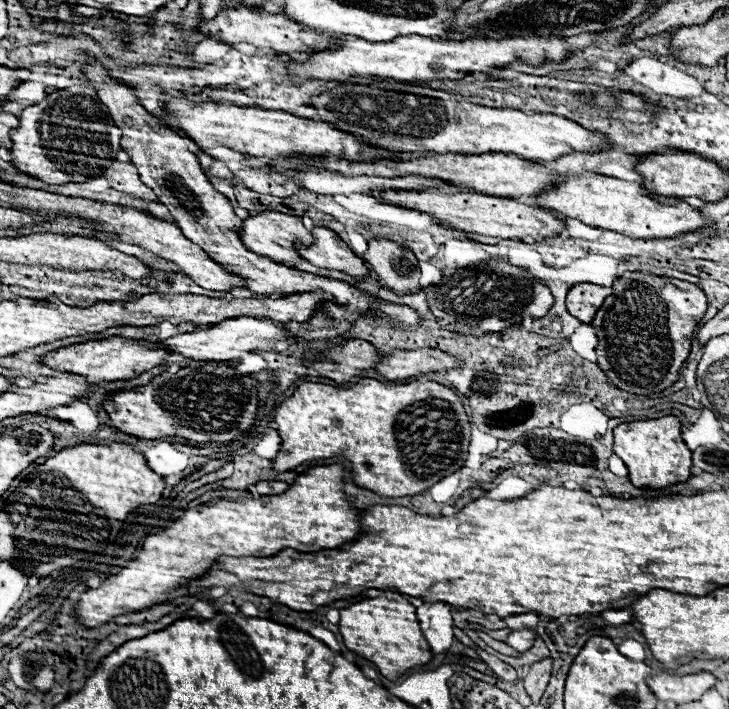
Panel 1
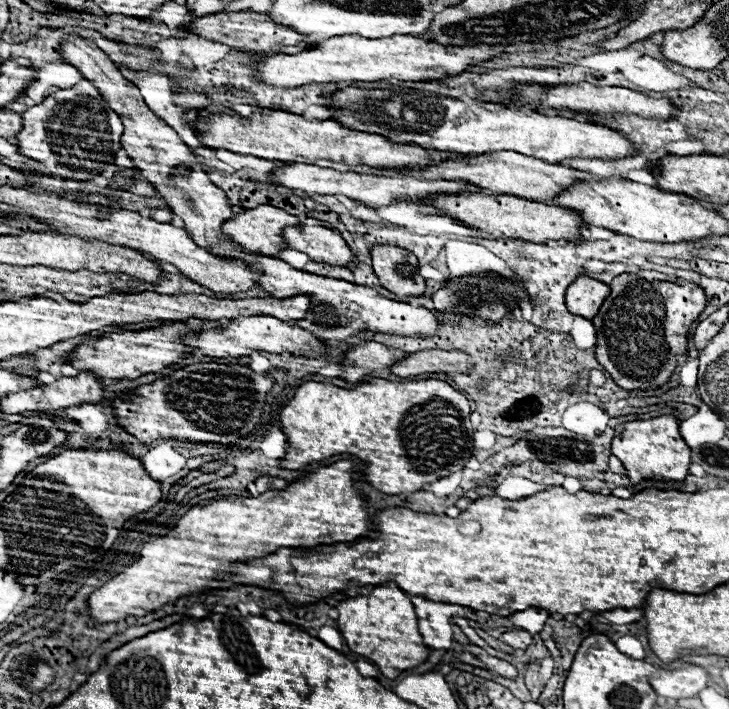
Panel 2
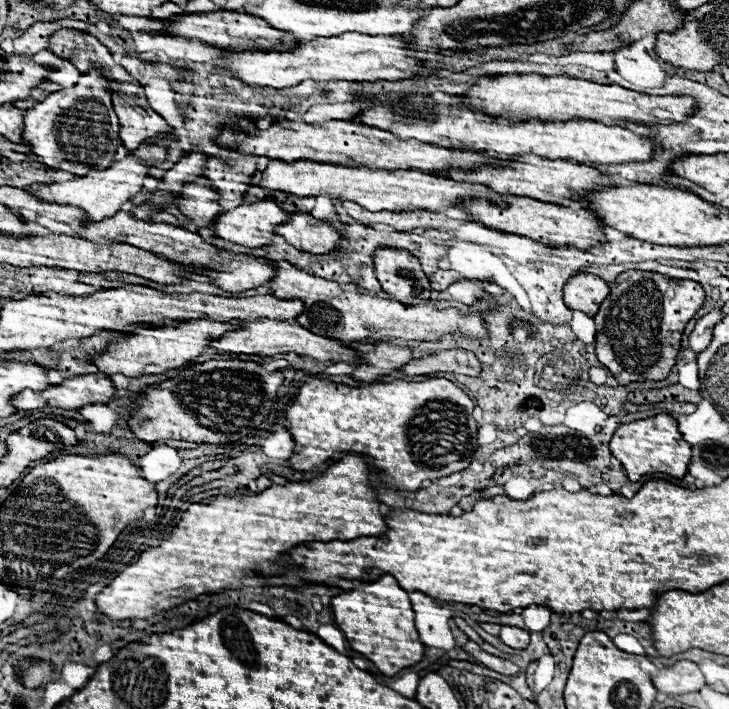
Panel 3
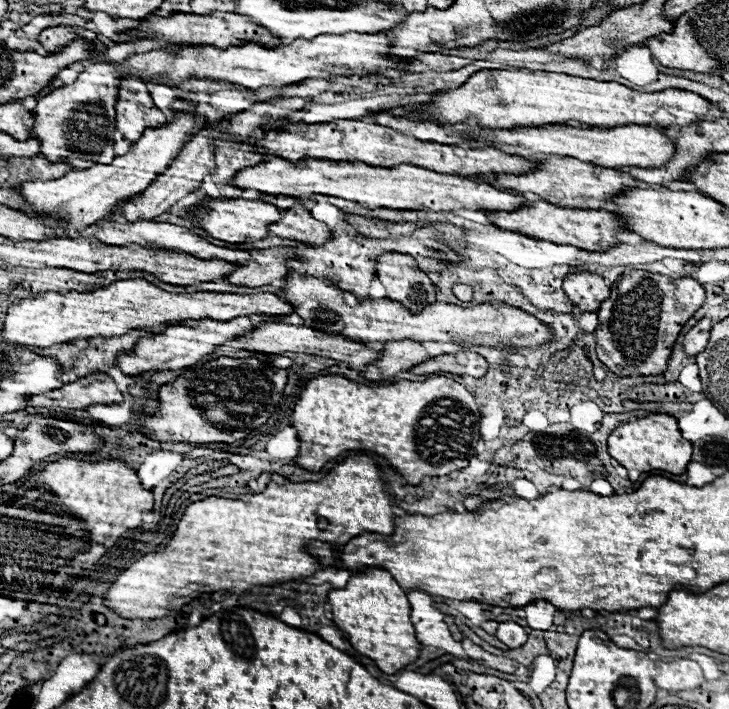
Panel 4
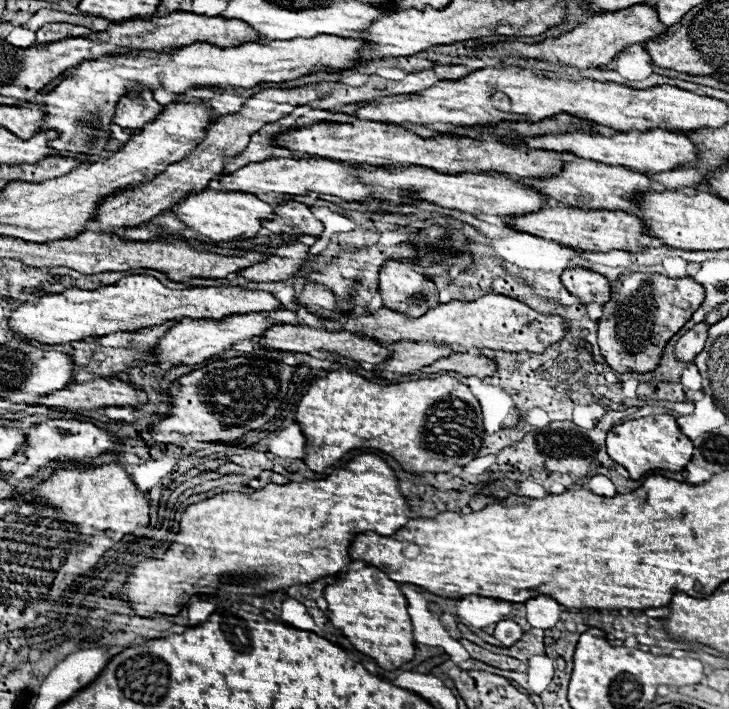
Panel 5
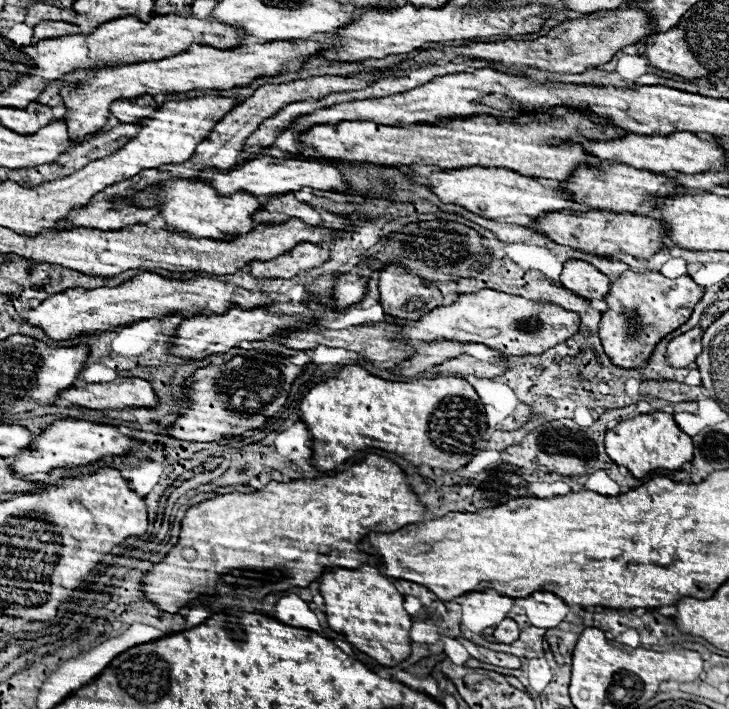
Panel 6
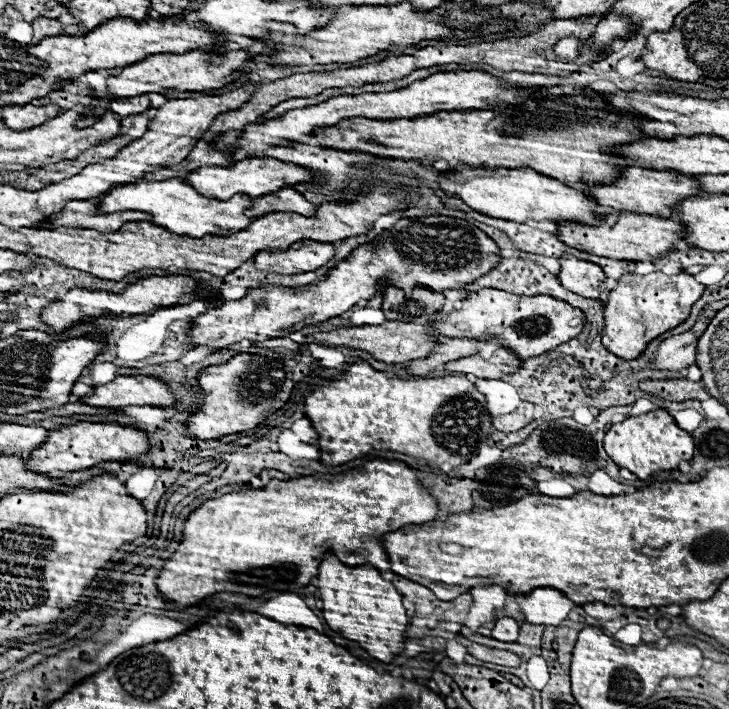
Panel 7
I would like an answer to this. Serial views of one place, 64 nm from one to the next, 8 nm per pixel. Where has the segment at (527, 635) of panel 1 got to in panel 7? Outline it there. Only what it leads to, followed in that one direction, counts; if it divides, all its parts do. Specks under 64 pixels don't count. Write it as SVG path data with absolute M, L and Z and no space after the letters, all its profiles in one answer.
M504 616L504 618L500 618L500 620L496 622L496 626L494 626L494 630L492 630L492 636L494 636L496 640L512 642L512 640L516 640L516 638L518 638L518 632L520 632L518 622L516 622L514 618Z

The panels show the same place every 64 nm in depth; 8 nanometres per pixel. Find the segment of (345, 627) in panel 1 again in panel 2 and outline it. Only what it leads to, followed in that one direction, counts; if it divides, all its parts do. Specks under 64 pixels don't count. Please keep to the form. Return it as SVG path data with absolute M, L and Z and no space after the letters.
M396 584L376 586L370 596L348 598L336 608L340 612L340 618L336 620L338 630L350 650L372 660L386 678L394 680L404 670L410 670L428 660L430 648L422 642L422 636L418 632L414 606Z

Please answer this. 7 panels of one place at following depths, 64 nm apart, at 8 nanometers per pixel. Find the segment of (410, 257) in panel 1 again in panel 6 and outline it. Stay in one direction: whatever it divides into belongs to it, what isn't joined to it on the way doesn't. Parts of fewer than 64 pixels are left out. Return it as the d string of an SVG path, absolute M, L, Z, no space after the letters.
M392 264L380 272L380 302L384 314L418 320L424 312L442 306L442 294L434 284L404 270L400 264Z

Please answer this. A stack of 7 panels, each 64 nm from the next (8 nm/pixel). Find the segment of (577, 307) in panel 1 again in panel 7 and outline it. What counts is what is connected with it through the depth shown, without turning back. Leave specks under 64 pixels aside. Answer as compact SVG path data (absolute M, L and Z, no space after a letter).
M570 254L562 256L560 282L570 292L576 292L584 298L600 298L600 284L606 280L606 274L592 262L578 260Z

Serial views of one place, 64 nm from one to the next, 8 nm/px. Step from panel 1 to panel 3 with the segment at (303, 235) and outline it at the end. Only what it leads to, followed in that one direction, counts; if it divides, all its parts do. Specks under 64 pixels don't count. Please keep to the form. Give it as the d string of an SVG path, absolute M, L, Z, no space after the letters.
M274 202L240 204L216 220L214 232L218 238L230 240L232 244L260 248L274 244L276 226L286 220L292 220L292 214L280 210Z

